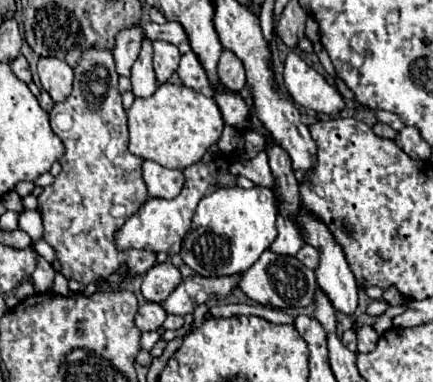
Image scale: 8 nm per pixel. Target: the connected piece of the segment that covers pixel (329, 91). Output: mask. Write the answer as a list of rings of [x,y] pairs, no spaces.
[[[290,51],[284,61],[284,85],[292,99],[318,113],[338,115],[344,109],[340,91],[326,81],[316,69],[312,69],[296,51]]]

